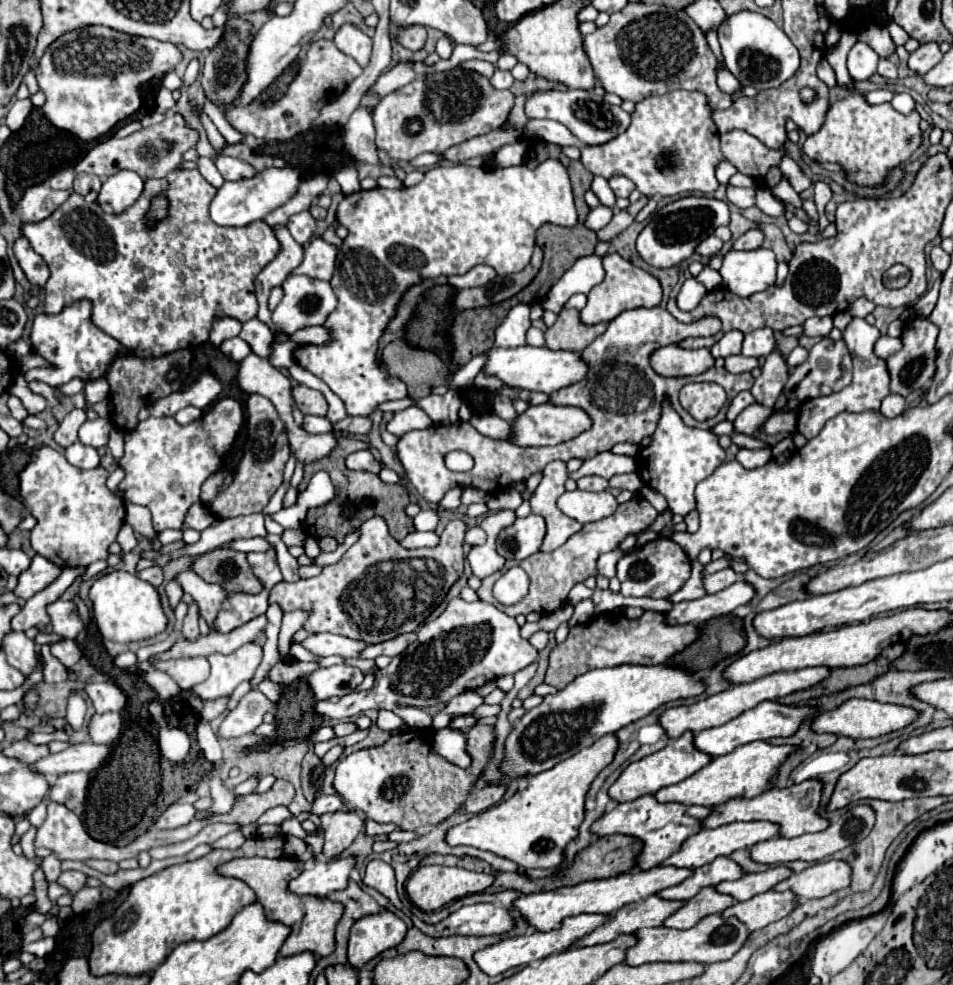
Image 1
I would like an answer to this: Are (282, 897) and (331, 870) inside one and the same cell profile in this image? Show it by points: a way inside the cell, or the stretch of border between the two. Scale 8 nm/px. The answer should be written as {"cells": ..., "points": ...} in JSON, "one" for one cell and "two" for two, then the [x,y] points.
{"cells":"two","points":[[304,870],[298,877],[295,877],[294,879],[291,879],[291,881],[289,881],[289,889],[293,893],[296,893],[300,896],[328,897]]}

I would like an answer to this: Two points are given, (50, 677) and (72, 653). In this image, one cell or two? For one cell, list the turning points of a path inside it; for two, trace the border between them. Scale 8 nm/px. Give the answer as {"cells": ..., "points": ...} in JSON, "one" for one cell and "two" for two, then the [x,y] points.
{"cells":"two","points":[[50,645],[50,654],[52,654],[54,658],[57,658],[68,670]]}

